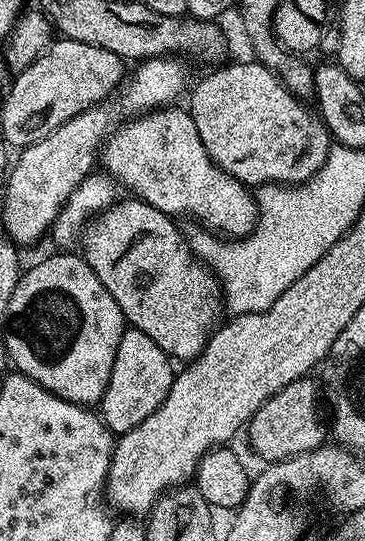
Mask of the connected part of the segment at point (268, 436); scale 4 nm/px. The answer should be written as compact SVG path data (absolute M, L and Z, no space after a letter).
M302 378L283 386L254 414L247 425L249 444L262 456L262 461L288 460L301 452L320 448L326 443L325 428L321 425L321 416L317 413L317 388L312 379Z

